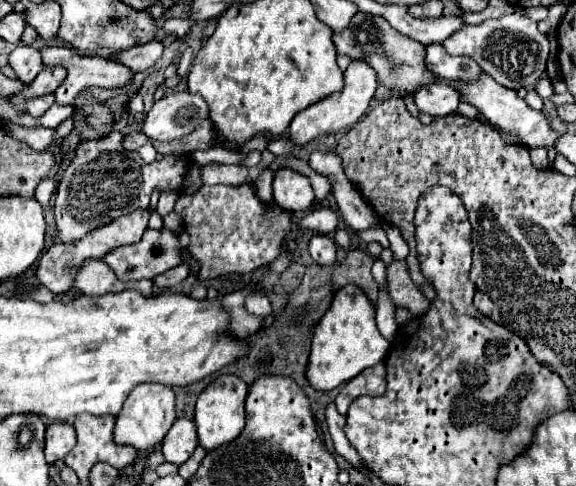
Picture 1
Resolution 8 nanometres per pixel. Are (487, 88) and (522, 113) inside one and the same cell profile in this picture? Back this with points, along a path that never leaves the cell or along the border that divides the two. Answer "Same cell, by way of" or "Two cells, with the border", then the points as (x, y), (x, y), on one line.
Same cell, by way of (500, 107)

